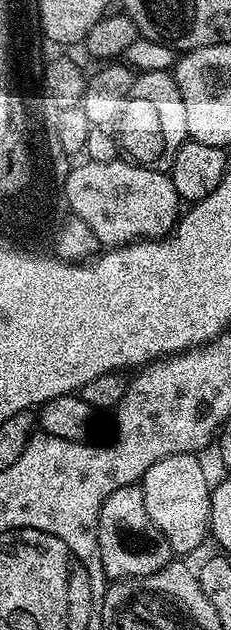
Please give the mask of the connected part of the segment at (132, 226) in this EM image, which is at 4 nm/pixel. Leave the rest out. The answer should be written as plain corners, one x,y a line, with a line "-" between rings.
124,158
114,162
88,160
83,163
77,163
66,178
65,198
71,215
82,218
82,222
94,230
101,245
158,240
175,228
182,215
182,201
168,172
150,170

